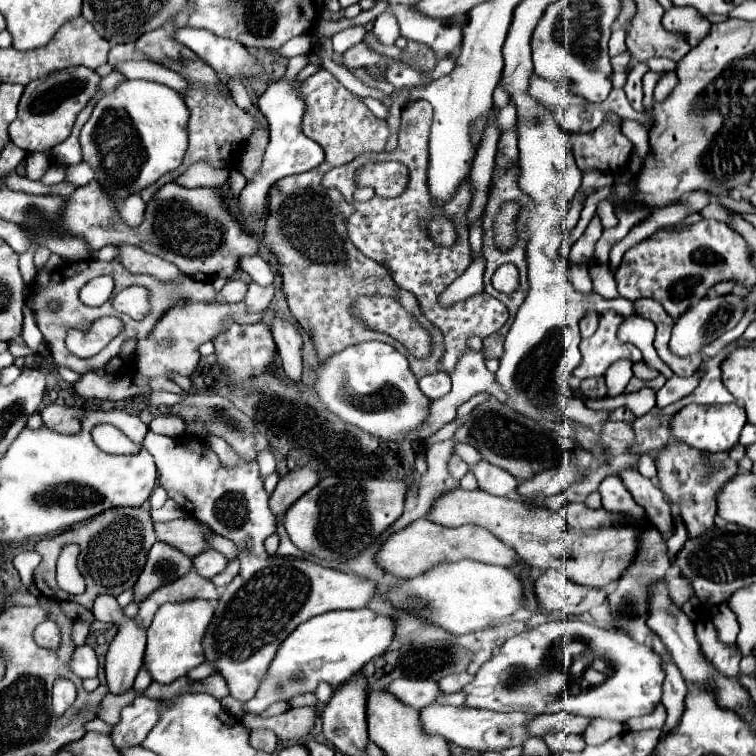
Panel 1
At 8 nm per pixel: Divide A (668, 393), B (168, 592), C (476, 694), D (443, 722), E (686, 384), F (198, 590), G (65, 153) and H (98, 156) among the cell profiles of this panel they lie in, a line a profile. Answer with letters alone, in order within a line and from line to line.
A E
B F
C
D
G
H

